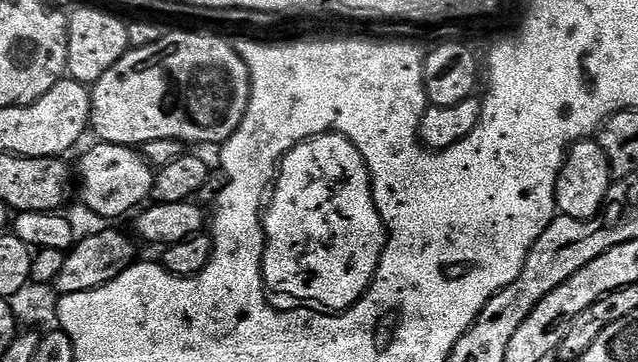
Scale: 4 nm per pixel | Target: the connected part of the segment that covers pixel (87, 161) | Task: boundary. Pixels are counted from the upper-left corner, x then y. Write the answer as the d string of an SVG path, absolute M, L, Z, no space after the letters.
M96 143L75 165L75 177L81 180L81 201L97 217L125 217L129 212L140 210L153 196L155 170L145 162L144 156L131 145L107 145Z

